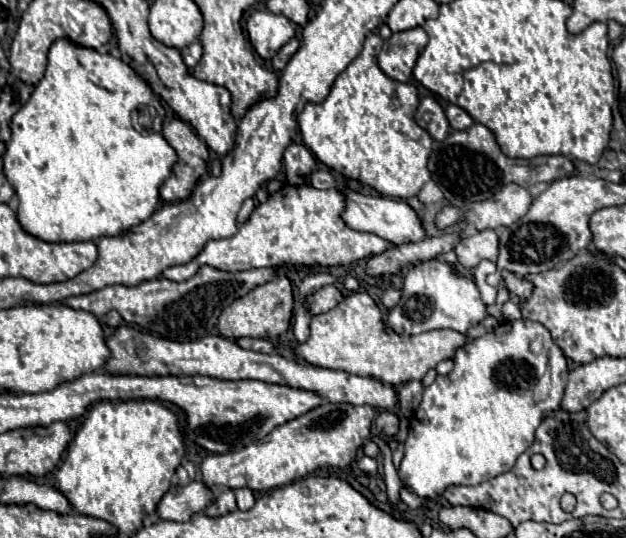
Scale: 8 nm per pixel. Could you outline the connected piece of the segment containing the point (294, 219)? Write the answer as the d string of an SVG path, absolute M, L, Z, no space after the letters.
M285 185L269 195L265 203L255 207L249 221L239 225L239 231L229 239L209 241L205 249L183 267L169 267L163 275L171 281L191 279L201 265L211 265L221 271L245 271L253 267L283 267L283 265L319 265L339 267L389 249L389 241L349 229L341 219L345 211L343 189L315 189L309 185Z

